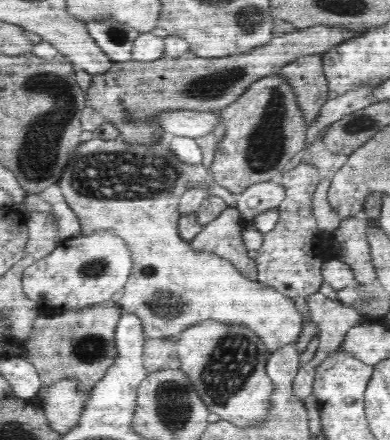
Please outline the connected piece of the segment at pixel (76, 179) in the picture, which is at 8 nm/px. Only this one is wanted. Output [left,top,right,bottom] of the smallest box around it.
[58,136,303,353]

